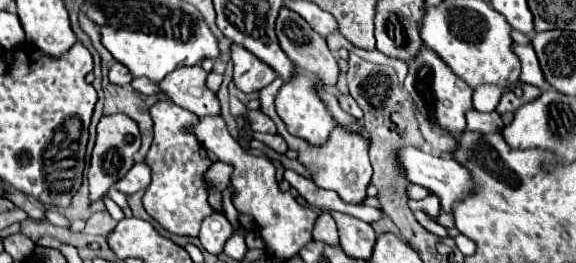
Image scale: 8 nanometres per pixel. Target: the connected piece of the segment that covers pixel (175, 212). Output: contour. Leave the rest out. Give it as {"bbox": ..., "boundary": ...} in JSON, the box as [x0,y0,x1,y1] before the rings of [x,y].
{"bbox":[143,99,213,237],"boundary":[[[167,99],[157,101],[151,107],[151,119],[155,137],[145,157],[145,163],[151,167],[151,183],[145,189],[143,207],[169,233],[197,237],[201,221],[213,215],[213,209],[207,203],[207,187],[203,179],[205,171],[211,167],[211,159],[203,147],[197,147],[193,135],[185,131],[187,125],[197,123],[197,115]]]}

